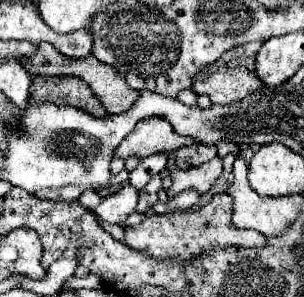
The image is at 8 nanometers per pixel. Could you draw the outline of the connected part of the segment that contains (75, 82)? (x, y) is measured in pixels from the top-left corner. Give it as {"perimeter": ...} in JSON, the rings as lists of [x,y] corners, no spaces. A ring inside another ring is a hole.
{"perimeter":[[[33,77],[29,103],[55,103],[79,107],[95,117],[105,117],[107,109],[93,95],[91,87],[79,77]]]}

